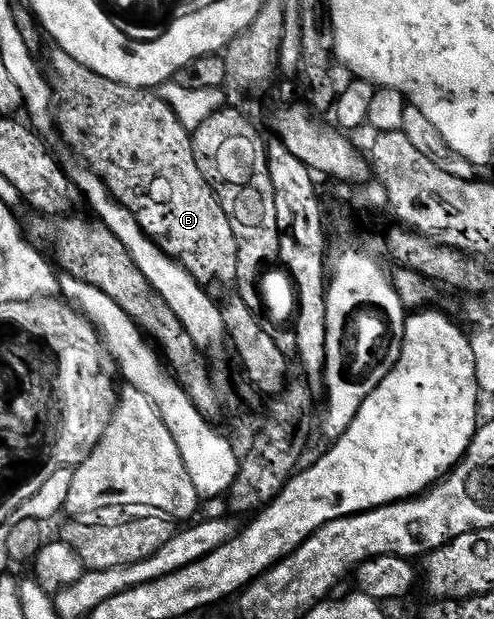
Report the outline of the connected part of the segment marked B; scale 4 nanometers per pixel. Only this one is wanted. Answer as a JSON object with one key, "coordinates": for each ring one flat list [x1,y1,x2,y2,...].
{"coordinates":[[52,47,50,51,51,72,49,70,49,81,54,89,54,103,57,105,58,135,63,135,64,142,83,159,80,161,103,179,107,189,115,195,115,200,121,202,134,214,141,228,145,230,147,237,157,246,161,246,161,250,165,250,165,254,169,254,169,258,173,258,189,274,193,274,197,283,204,286,212,286,211,284,234,285,237,278,237,238,233,234,233,226,229,226,229,218,225,218,225,210,221,210,221,202,217,198,217,194,211,189,209,182,201,174,201,170,197,170,197,158,193,154,193,146,191,145,192,133,185,126,181,126,177,114,173,114,171,107,154,91,125,86,121,82,101,78,101,74,89,70,89,66,81,66,81,62,77,62,77,58,69,58,69,54,65,54,65,50]]}

